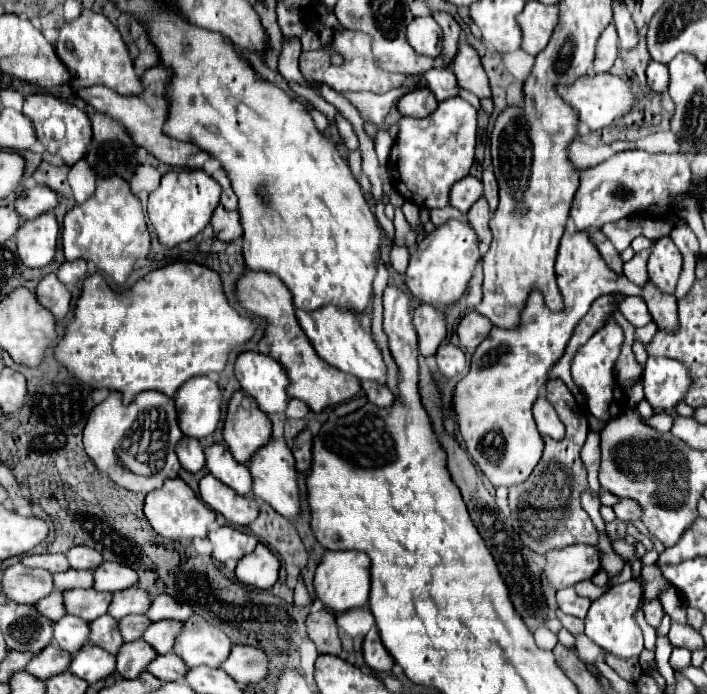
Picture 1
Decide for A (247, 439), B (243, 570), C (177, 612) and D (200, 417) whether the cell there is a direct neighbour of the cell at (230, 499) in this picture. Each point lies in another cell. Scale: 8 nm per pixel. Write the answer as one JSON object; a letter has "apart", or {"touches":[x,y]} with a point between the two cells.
{"A":"apart","B":"apart","C":"apart","D":"apart"}

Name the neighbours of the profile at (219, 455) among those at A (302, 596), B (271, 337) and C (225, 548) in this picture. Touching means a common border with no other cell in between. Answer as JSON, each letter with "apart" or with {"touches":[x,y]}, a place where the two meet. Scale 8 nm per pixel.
{"A":"apart","B":"apart","C":"apart"}

